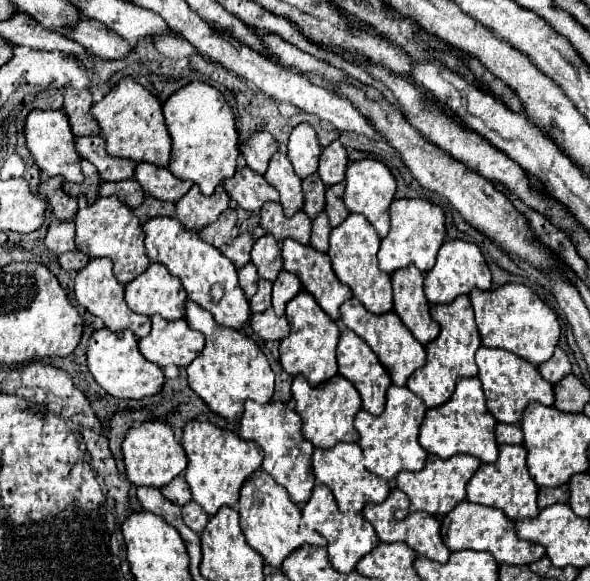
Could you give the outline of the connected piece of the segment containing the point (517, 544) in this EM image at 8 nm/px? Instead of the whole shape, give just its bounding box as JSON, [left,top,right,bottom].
[442,501,546,565]

